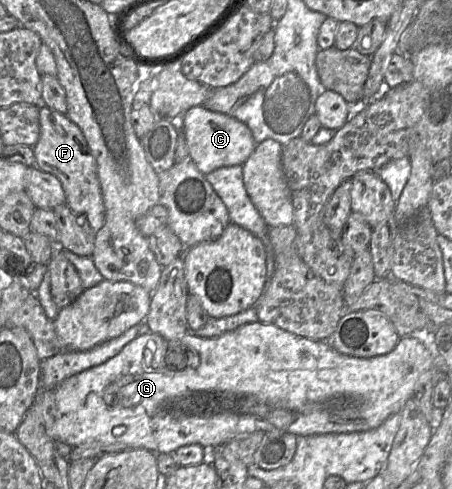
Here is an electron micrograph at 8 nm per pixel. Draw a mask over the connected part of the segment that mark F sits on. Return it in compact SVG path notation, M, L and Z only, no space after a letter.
M41 107L39 113L40 137L35 146L35 165L44 172L56 176L62 184L66 204L75 215L85 216L94 232L105 222L105 208L97 175L96 161L81 129L62 114L49 107Z

